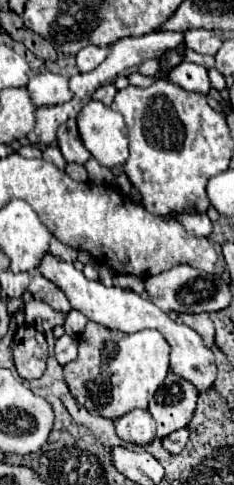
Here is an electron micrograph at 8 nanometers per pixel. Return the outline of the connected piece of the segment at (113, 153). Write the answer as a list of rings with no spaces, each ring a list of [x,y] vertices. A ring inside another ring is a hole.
[[[91,99],[83,105],[77,125],[85,147],[101,165],[115,169],[127,161],[129,149],[123,115]]]

